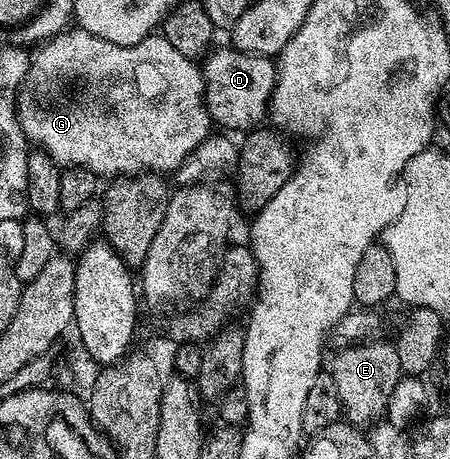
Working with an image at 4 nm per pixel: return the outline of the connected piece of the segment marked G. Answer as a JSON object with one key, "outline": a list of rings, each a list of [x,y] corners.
{"outline":[[[71,27],[59,33],[58,36],[42,42],[35,51],[36,53],[33,53],[31,57],[29,71],[23,80],[23,86],[19,88],[19,100],[17,102],[19,126],[23,129],[23,135],[28,142],[32,146],[38,147],[42,152],[48,153],[56,165],[60,167],[85,167],[89,171],[93,171],[95,176],[100,179],[138,177],[144,173],[171,175],[213,133],[213,122],[204,97],[205,84],[202,68],[192,58],[177,51],[173,44],[169,43],[169,40],[162,35],[146,37],[141,39],[141,43],[118,45],[117,43],[109,43],[109,39],[97,39],[97,35],[84,29]]]}

